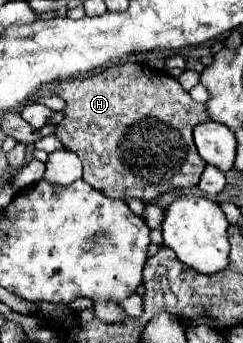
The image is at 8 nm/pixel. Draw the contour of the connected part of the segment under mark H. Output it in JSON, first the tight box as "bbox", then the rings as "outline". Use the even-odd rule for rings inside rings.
{"bbox":[55,62,209,204],"outline":[[[125,62],[85,78],[65,80],[55,88],[55,94],[65,100],[63,120],[55,128],[55,136],[61,140],[63,148],[81,158],[83,180],[95,190],[115,200],[137,198],[143,204],[153,204],[165,192],[197,186],[207,164],[195,150],[193,126],[207,122],[209,116],[205,106],[195,102],[165,70],[139,62]]]}

